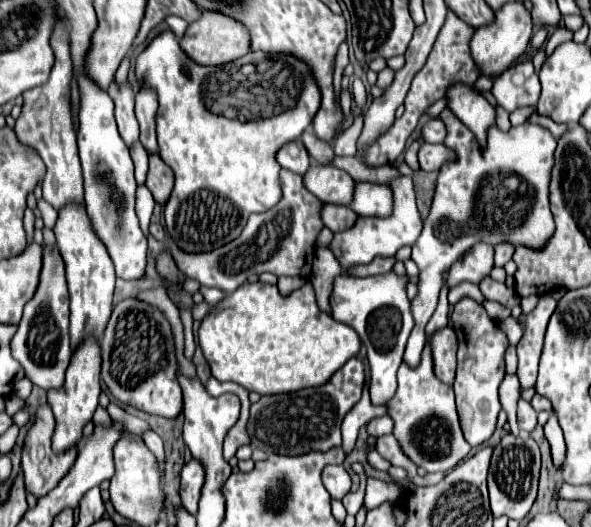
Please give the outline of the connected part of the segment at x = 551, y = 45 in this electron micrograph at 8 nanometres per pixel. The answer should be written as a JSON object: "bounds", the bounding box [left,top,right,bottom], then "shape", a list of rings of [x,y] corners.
{"bounds":[544,26,572,54],"shape":[[[566,26],[556,28],[556,30],[548,36],[548,40],[546,40],[546,44],[544,44],[546,54],[552,54],[552,50],[554,50],[556,46],[560,46],[562,42],[566,42],[566,40],[572,40],[572,32],[570,32]]]}

